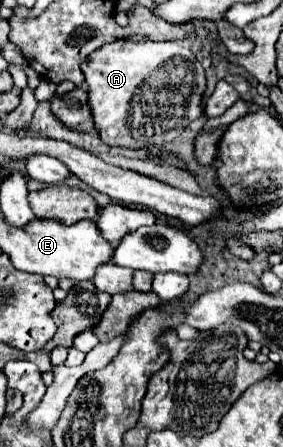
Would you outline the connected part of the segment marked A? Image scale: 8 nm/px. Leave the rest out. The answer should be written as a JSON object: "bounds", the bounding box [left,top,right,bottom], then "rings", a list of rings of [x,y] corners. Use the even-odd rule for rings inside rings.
{"bounds":[83,36,205,148],"rings":[[[129,36],[111,42],[95,50],[83,64],[85,82],[89,86],[89,106],[93,112],[95,128],[103,142],[109,146],[125,148],[145,148],[149,144],[169,144],[175,140],[195,118],[203,114],[201,98],[205,92],[205,70],[195,54],[183,42],[155,42],[145,36]]]}

